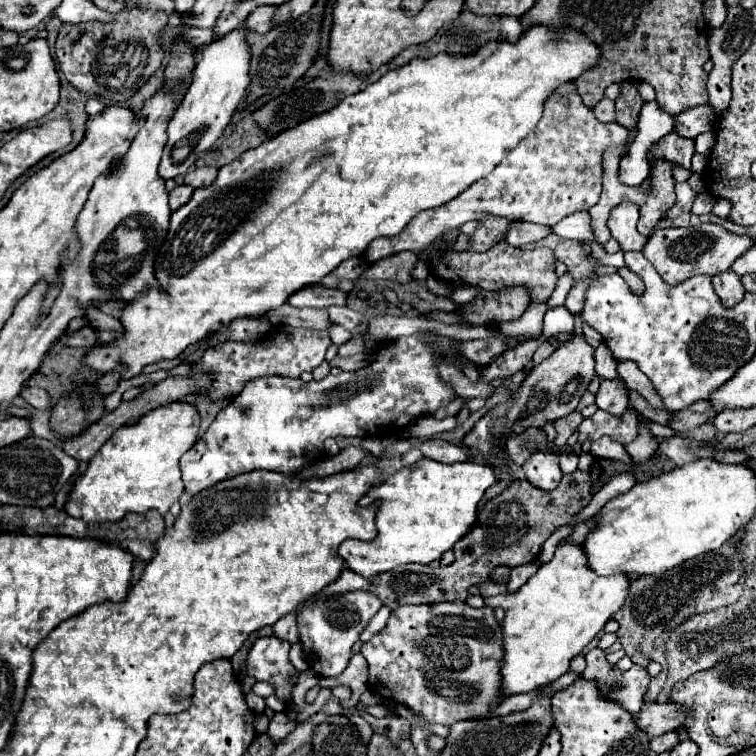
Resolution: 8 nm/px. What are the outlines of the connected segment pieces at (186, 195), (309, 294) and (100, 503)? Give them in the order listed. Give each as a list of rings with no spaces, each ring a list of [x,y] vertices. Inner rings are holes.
[[[176,186],[172,192],[170,192],[170,208],[172,210],[178,210],[180,206],[184,206],[188,200],[190,200],[190,196],[192,196],[192,188],[188,188],[188,186]]]
[[[308,286],[308,288],[302,288],[296,294],[292,294],[288,298],[288,304],[298,306],[298,308],[304,308],[304,306],[326,308],[326,306],[336,306],[336,304],[344,306],[346,300],[348,300],[348,294],[340,288],[328,290],[328,288],[322,288],[322,286]]]
[[[172,402],[142,416],[134,426],[122,426],[90,460],[86,472],[76,480],[64,510],[84,522],[118,522],[130,512],[156,510],[166,514],[184,492],[180,478],[180,456],[198,438],[200,416],[194,406]]]

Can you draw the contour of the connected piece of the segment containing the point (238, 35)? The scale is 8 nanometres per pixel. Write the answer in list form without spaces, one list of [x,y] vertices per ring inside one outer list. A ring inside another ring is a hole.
[[[240,26],[238,30],[232,30],[224,38],[214,40],[212,44],[202,48],[202,58],[194,68],[192,84],[172,122],[168,124],[168,142],[160,162],[160,176],[164,180],[182,176],[190,170],[190,166],[194,166],[200,152],[208,150],[222,136],[238,102],[246,94],[246,86],[250,84],[250,46],[246,44],[246,32],[248,30]]]

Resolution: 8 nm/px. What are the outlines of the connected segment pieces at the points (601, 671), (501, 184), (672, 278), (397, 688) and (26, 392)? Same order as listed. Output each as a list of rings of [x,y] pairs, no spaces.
[[[594,648],[586,654],[588,668],[584,670],[582,678],[598,682],[604,696],[620,702],[624,710],[630,710],[636,716],[644,704],[644,694],[648,688],[648,672],[642,666],[632,666],[628,672],[620,672],[612,664],[606,662],[606,654],[600,648]]]
[[[554,94],[544,104],[544,114],[536,124],[536,130],[528,134],[528,138],[524,138],[524,142],[520,142],[520,146],[516,146],[516,150],[512,150],[496,170],[480,178],[480,182],[474,182],[452,202],[416,214],[400,234],[372,240],[362,258],[366,264],[374,264],[402,250],[420,254],[444,232],[488,214],[504,216],[514,222],[524,220],[554,226],[568,214],[588,210],[596,204],[602,192],[602,154],[608,146],[624,144],[628,144],[628,130],[624,130],[624,126],[616,122],[598,122],[594,112],[584,106],[578,94]]]
[[[700,224],[700,226],[688,226],[688,228],[664,228],[656,230],[648,242],[642,248],[642,254],[654,264],[660,278],[674,286],[684,282],[686,278],[698,276],[698,274],[722,274],[730,270],[736,258],[744,254],[754,244],[754,238],[750,236],[736,236],[720,228],[718,224]]]
[[[438,602],[434,606],[394,608],[386,628],[362,646],[362,656],[368,660],[368,690],[382,698],[394,698],[434,724],[450,726],[476,716],[492,716],[502,702],[500,630],[488,606],[470,608],[466,602]]]
[[[26,386],[26,388],[20,392],[20,396],[22,396],[30,406],[34,406],[34,408],[38,408],[38,410],[48,410],[48,406],[50,406],[50,398],[48,398],[48,394],[46,394],[42,388],[30,388],[30,386]]]

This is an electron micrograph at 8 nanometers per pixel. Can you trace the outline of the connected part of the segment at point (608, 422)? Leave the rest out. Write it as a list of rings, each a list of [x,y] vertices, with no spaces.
[[[596,410],[592,418],[586,418],[580,424],[576,434],[580,442],[586,442],[586,438],[598,440],[602,436],[610,436],[620,444],[628,446],[638,436],[638,418],[632,410],[626,410],[622,416],[612,416],[608,412]]]

